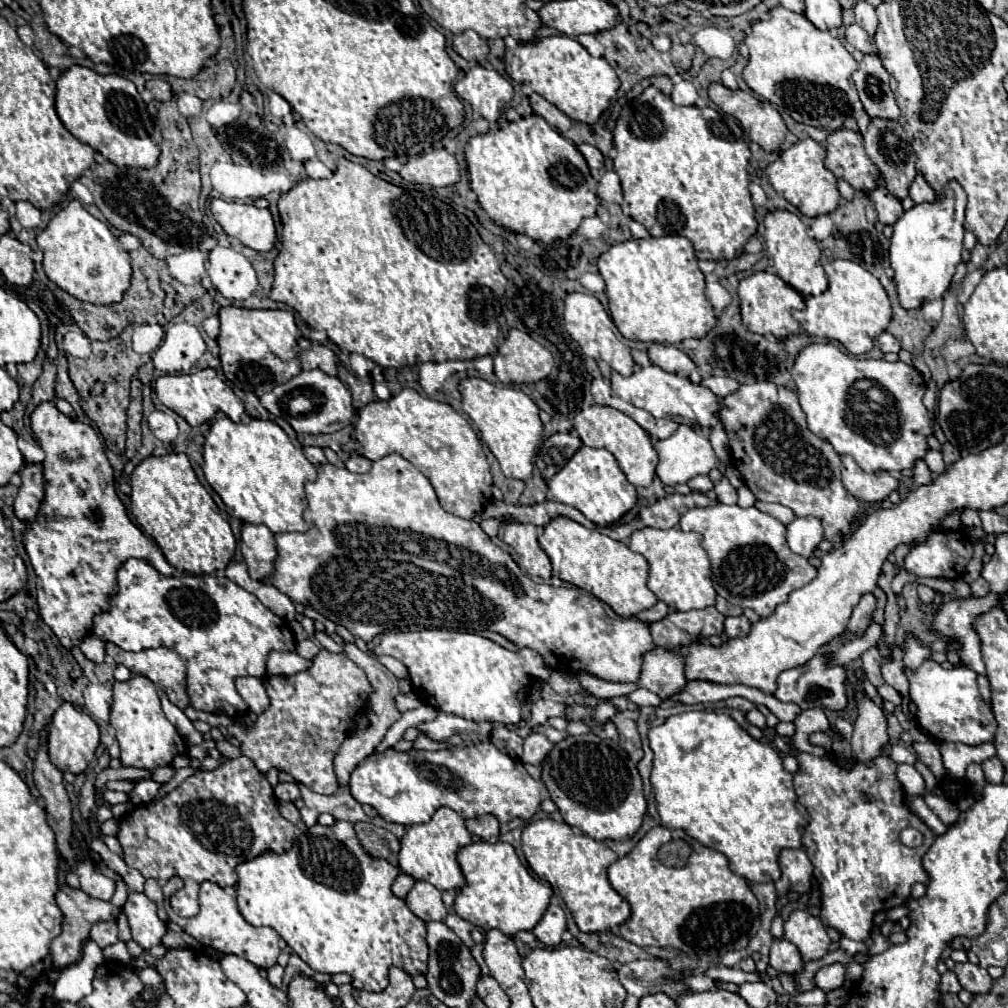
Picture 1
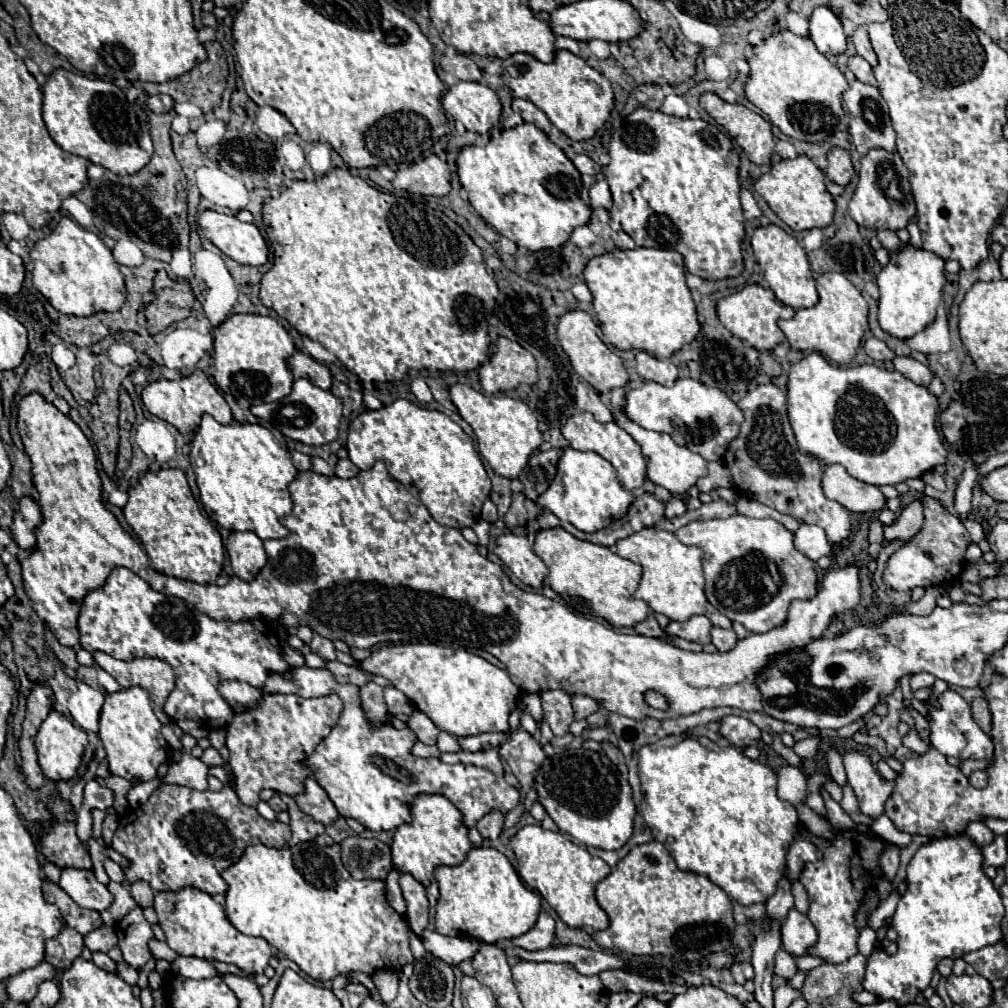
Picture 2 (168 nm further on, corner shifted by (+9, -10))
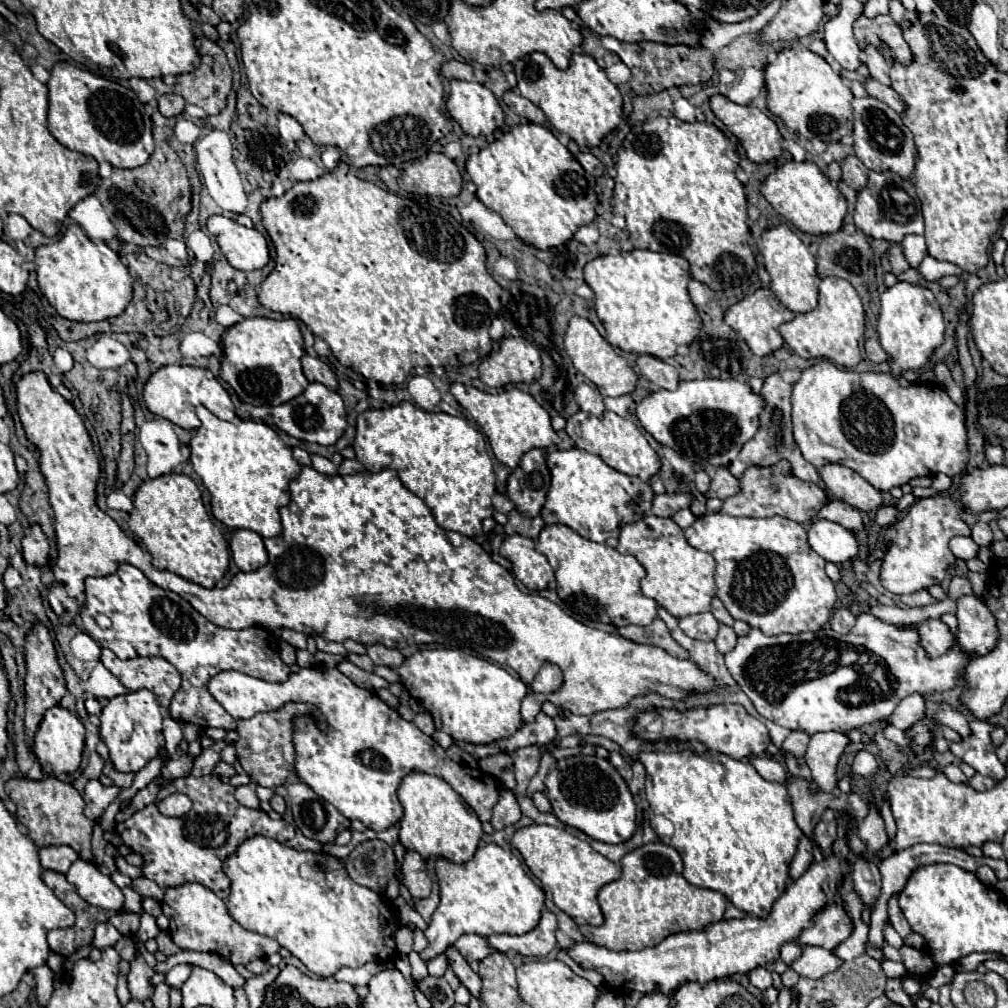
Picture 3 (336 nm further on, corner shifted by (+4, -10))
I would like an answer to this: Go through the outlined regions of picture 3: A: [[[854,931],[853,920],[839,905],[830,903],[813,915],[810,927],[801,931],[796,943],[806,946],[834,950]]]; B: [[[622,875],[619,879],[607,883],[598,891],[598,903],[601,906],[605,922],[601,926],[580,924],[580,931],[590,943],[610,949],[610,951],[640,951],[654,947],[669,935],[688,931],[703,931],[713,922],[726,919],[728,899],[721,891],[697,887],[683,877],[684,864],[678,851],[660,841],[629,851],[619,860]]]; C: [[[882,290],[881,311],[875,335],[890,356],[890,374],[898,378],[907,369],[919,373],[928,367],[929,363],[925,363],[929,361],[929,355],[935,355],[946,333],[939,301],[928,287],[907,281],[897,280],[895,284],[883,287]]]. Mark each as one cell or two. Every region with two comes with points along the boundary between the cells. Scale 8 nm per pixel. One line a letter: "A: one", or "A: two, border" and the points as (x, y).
A: one
B: one
C: one

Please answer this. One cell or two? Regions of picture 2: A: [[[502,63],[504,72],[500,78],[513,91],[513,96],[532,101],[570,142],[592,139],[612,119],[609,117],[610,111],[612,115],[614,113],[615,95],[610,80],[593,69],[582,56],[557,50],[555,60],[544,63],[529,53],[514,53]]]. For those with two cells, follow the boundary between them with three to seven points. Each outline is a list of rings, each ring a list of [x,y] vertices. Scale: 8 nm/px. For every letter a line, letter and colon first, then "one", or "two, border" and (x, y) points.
A: one

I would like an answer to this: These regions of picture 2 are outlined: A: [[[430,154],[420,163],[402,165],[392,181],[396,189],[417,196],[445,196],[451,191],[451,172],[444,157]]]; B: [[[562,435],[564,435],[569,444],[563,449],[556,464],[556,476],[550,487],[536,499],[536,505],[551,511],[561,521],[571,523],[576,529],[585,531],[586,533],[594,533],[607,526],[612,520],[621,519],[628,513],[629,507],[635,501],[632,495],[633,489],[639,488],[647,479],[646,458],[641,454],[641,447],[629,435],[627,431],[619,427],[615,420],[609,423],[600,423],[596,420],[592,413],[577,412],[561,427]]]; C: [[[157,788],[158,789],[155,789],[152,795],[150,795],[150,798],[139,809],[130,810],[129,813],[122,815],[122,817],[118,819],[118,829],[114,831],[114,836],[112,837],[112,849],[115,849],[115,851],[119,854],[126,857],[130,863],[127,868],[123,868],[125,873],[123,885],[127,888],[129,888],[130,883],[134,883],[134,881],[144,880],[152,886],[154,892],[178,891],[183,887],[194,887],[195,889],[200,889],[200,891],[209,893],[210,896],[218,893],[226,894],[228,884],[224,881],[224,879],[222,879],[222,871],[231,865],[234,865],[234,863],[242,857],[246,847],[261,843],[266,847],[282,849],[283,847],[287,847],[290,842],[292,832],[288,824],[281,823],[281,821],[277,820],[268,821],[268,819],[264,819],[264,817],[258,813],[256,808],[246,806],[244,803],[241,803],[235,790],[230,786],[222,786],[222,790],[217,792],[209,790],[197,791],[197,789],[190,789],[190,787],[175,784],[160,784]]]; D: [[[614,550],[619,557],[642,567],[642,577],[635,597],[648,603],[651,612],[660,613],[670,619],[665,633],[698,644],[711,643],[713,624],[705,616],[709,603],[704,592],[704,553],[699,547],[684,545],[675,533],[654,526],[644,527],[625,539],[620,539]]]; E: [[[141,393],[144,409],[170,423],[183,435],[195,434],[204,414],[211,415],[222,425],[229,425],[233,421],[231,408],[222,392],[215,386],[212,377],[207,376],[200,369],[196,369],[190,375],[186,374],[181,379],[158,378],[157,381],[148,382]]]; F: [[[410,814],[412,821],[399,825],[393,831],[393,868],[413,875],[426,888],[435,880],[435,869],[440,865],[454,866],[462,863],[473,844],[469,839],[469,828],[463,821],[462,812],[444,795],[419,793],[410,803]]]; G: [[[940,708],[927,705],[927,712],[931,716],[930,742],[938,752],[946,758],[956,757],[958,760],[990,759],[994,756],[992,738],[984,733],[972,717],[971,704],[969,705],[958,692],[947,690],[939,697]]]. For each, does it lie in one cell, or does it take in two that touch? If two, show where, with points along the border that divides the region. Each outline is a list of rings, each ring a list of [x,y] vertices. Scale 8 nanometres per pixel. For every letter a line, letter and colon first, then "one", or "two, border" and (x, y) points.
A: one
B: two, border (568, 446), (599, 454), (611, 465), (616, 472), (619, 482), (631, 492)
C: one
D: two, border (704, 614), (692, 614), (682, 621), (670, 621)
E: one
F: one
G: one

